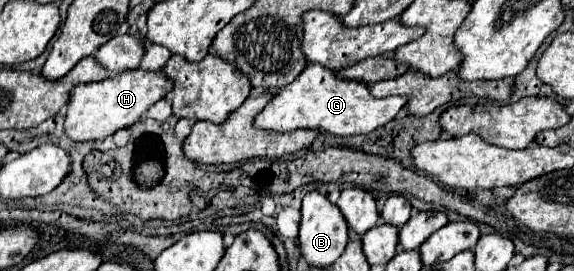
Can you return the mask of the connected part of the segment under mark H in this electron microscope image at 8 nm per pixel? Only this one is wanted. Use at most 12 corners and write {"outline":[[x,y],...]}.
{"outline":[[124,71],[70,91],[64,133],[100,141],[132,127],[172,83]]}

